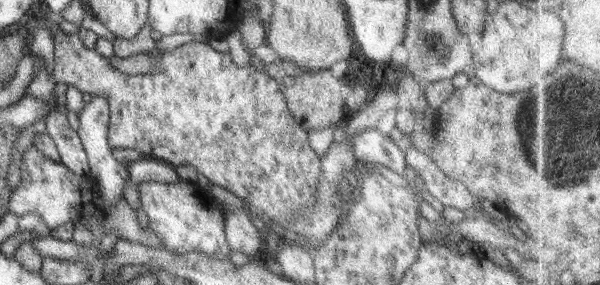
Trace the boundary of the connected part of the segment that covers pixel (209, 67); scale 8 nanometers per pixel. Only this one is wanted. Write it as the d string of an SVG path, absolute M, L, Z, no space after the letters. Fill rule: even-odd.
M56 27L54 30L54 66L52 70L48 70L46 60L43 59L36 76L32 78L32 82L28 84L26 88L26 97L32 99L38 99L41 101L49 101L49 98L53 96L54 88L58 83L65 85L70 85L82 94L88 93L95 96L103 96L109 102L109 112L111 118L109 119L109 133L108 140L112 148L121 149L136 149L141 150L145 155L151 156L154 159L160 159L162 161L167 161L174 166L179 166L188 162L191 164L198 172L202 173L209 182L213 184L218 184L226 190L232 192L240 199L247 202L248 206L260 215L272 229L275 230L275 236L280 236L282 238L288 236L284 232L284 223L289 216L297 214L297 210L303 210L307 206L313 206L315 200L317 200L317 190L319 185L320 177L322 176L322 163L321 158L314 153L312 147L310 147L310 142L308 140L308 131L294 118L294 115L289 111L287 100L282 92L280 92L280 86L278 82L268 76L265 72L256 71L256 69L250 64L245 67L238 67L230 57L230 53L218 52L210 45L206 43L201 43L196 40L183 44L178 48L173 49L171 52L164 52L163 55L156 55L153 60L153 69L150 74L138 74L136 76L130 76L118 72L111 64L107 57L100 56L97 54L95 49L88 49L84 47L84 43L78 37L77 34L66 33Z

